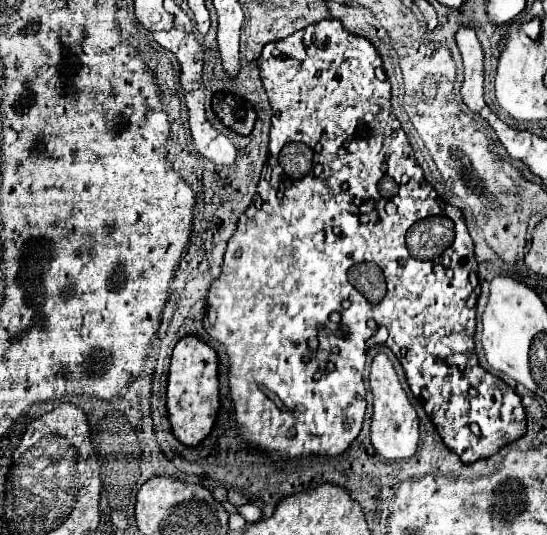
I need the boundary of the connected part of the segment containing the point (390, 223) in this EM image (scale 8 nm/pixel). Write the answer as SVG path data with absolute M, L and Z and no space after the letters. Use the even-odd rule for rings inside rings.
M320 21L316 25L304 27L304 31L296 31L296 35L286 37L282 41L268 43L262 49L258 59L260 79L266 89L270 107L272 107L272 127L270 127L270 155L264 167L264 175L258 181L256 201L252 207L240 217L238 229L228 241L228 249L224 253L222 273L218 279L212 281L208 289L208 303L204 315L204 329L206 333L224 345L228 355L228 387L232 399L234 421L240 439L252 451L264 451L272 461L288 461L294 457L310 457L310 455L342 455L350 443L358 437L362 429L366 412L366 389L364 387L363 373L366 365L366 341L376 333L378 325L384 325L390 333L402 333L402 349L400 355L406 351L408 361L402 361L406 371L408 385L414 397L424 407L426 415L434 423L436 431L440 433L446 447L456 453L464 463L474 463L486 457L496 455L504 445L520 439L526 433L526 415L520 403L520 397L498 377L488 373L480 367L478 357L474 353L474 331L476 331L476 307L468 305L474 287L468 277L456 277L450 271L450 263L444 257L432 261L418 261L406 249L406 233L408 229L426 217L440 215L444 211L444 203L434 191L432 185L422 185L424 175L420 165L414 159L412 147L406 139L406 133L400 127L400 121L394 117L390 107L390 83L382 71L382 59L376 47L358 35L344 31L340 21Z

